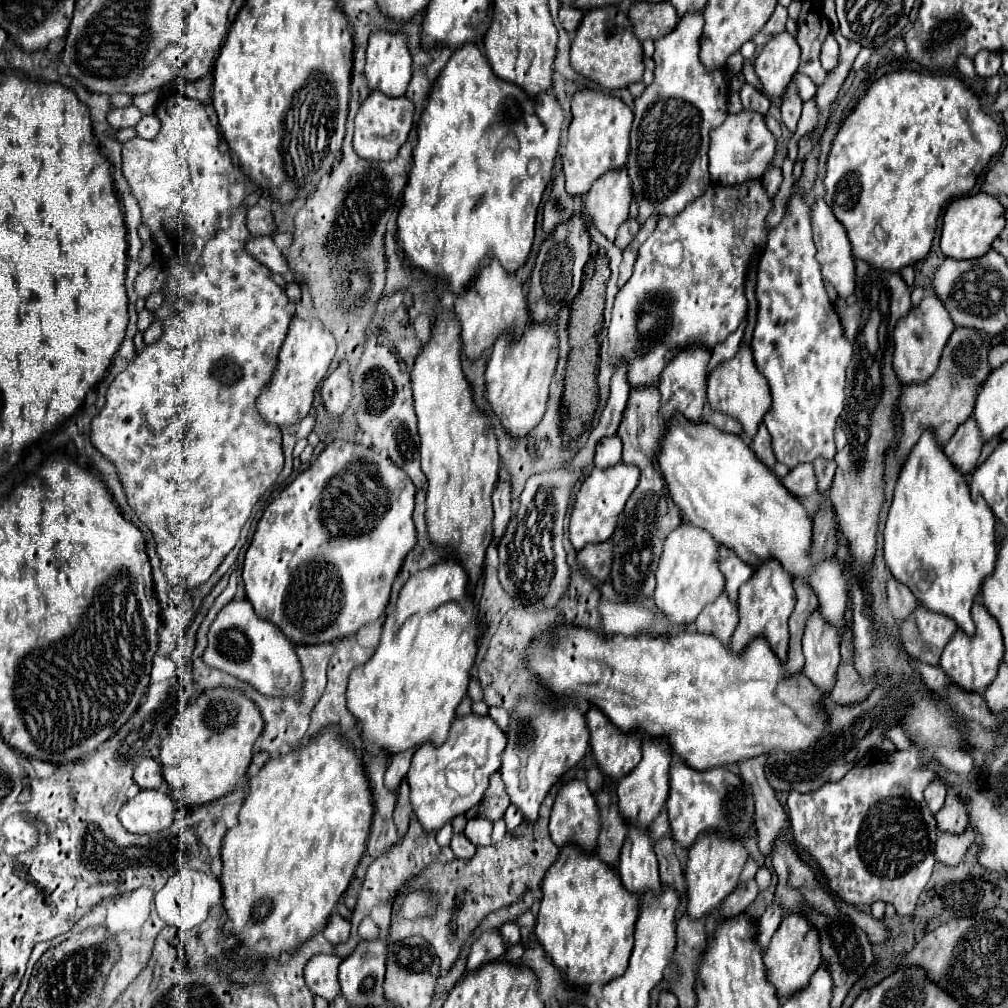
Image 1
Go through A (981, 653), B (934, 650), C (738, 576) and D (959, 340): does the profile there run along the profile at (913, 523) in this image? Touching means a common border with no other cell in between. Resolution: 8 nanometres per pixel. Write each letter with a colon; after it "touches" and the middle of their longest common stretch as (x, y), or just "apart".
A: touches (971, 618)
B: touches (939, 612)
C: apart
D: touches (919, 438)

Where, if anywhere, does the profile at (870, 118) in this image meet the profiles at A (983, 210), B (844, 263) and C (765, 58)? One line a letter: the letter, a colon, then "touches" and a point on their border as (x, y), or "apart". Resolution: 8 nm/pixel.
A: touches (960, 197)
B: touches (842, 225)
C: apart

